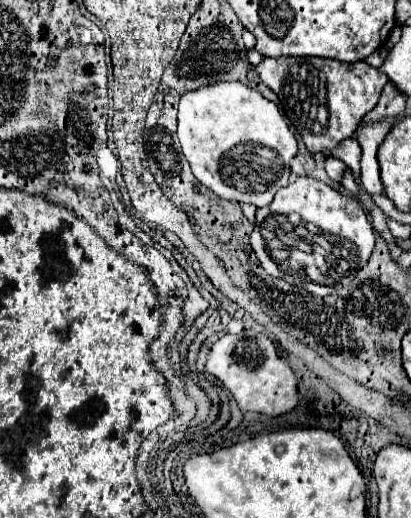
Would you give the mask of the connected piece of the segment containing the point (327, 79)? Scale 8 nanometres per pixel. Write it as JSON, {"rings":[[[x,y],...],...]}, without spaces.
{"rings":[[[298,56],[262,58],[256,72],[278,96],[288,120],[300,132],[312,154],[332,150],[340,140],[354,136],[356,124],[378,104],[380,92],[388,82],[386,74],[380,74],[378,68],[372,68],[366,62],[342,64],[338,60],[318,58],[298,60]]]}

